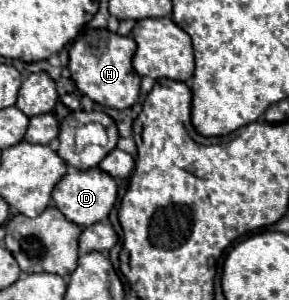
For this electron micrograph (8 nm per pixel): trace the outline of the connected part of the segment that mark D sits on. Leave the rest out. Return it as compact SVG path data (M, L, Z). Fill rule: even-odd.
M99 167L87 169L87 171L71 171L67 173L53 189L53 201L55 207L75 225L89 227L109 215L117 201L117 183L111 175L101 173Z

